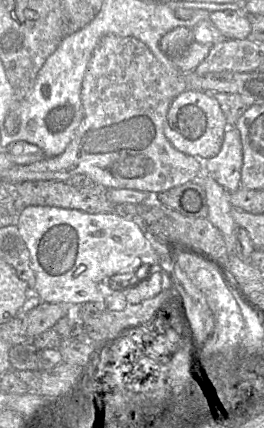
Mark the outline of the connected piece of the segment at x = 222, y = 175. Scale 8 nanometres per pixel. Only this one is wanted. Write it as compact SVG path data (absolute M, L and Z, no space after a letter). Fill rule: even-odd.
M236 126L228 127L220 152L203 161L203 169L231 194L241 186L243 151Z

